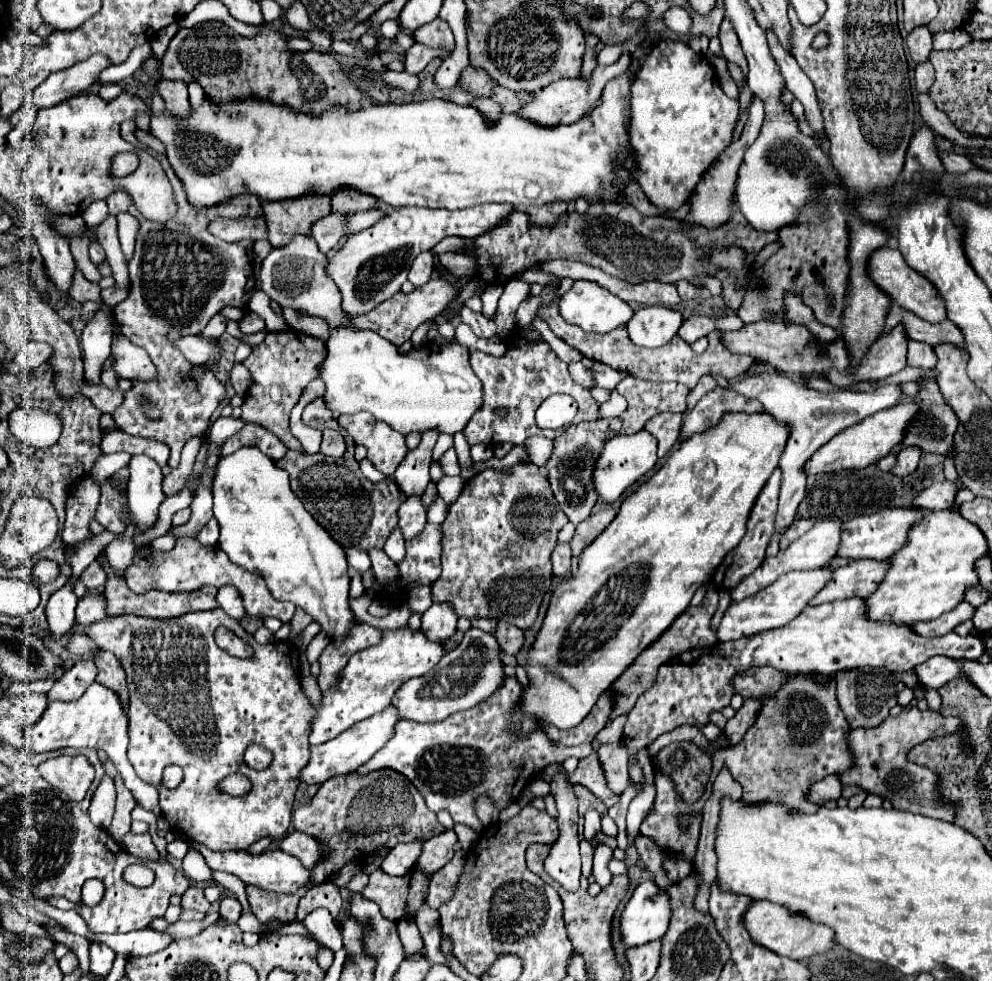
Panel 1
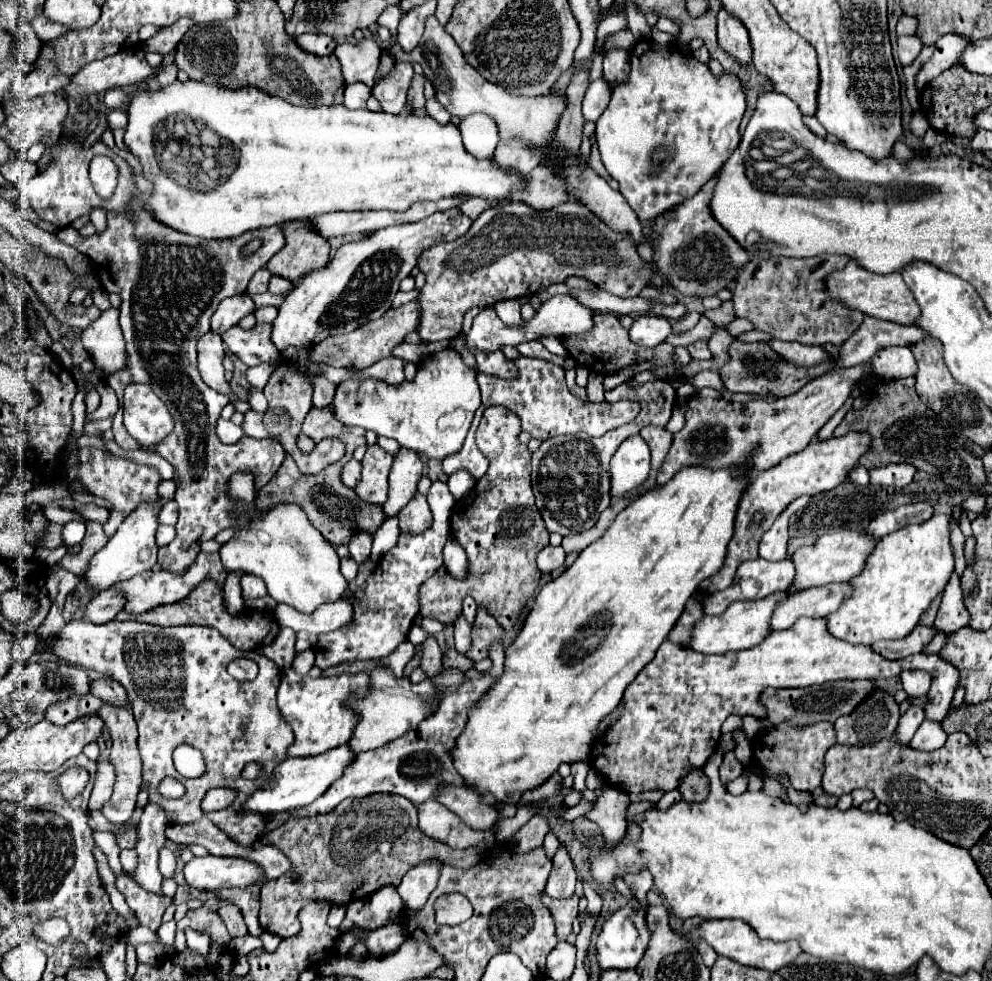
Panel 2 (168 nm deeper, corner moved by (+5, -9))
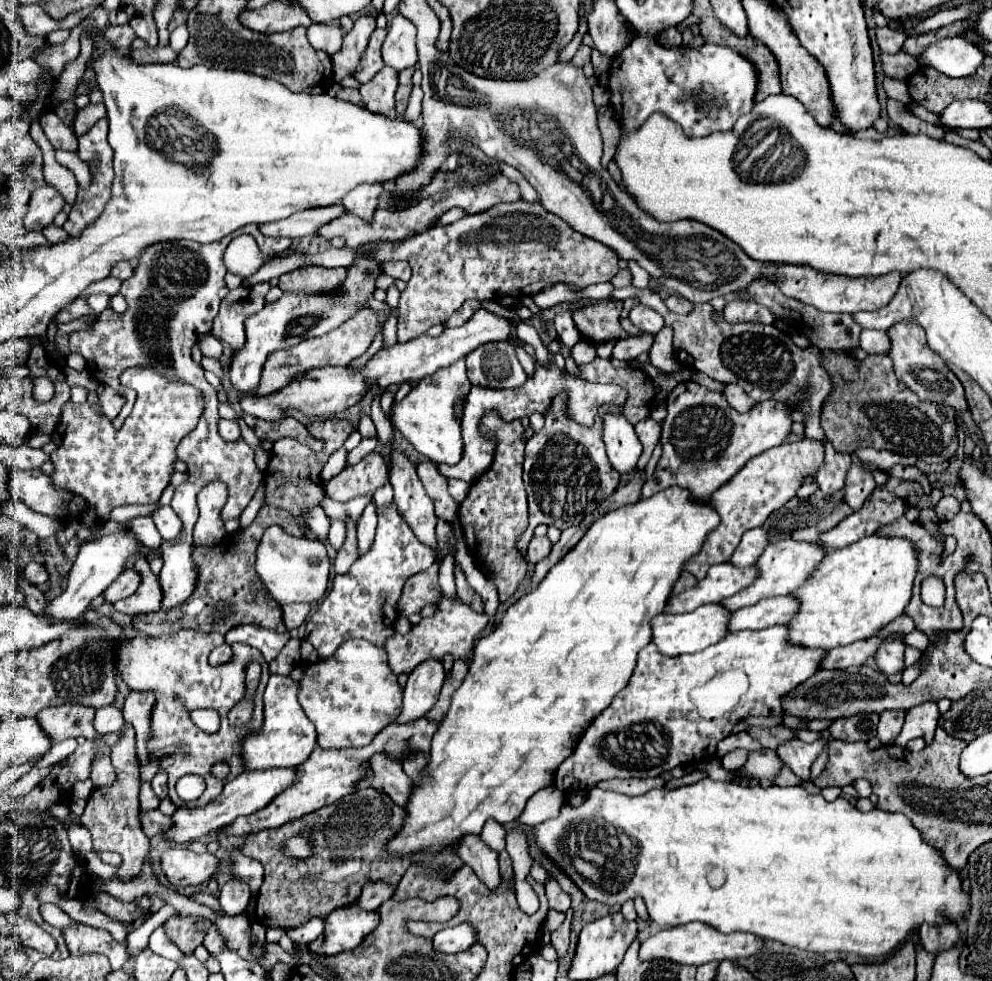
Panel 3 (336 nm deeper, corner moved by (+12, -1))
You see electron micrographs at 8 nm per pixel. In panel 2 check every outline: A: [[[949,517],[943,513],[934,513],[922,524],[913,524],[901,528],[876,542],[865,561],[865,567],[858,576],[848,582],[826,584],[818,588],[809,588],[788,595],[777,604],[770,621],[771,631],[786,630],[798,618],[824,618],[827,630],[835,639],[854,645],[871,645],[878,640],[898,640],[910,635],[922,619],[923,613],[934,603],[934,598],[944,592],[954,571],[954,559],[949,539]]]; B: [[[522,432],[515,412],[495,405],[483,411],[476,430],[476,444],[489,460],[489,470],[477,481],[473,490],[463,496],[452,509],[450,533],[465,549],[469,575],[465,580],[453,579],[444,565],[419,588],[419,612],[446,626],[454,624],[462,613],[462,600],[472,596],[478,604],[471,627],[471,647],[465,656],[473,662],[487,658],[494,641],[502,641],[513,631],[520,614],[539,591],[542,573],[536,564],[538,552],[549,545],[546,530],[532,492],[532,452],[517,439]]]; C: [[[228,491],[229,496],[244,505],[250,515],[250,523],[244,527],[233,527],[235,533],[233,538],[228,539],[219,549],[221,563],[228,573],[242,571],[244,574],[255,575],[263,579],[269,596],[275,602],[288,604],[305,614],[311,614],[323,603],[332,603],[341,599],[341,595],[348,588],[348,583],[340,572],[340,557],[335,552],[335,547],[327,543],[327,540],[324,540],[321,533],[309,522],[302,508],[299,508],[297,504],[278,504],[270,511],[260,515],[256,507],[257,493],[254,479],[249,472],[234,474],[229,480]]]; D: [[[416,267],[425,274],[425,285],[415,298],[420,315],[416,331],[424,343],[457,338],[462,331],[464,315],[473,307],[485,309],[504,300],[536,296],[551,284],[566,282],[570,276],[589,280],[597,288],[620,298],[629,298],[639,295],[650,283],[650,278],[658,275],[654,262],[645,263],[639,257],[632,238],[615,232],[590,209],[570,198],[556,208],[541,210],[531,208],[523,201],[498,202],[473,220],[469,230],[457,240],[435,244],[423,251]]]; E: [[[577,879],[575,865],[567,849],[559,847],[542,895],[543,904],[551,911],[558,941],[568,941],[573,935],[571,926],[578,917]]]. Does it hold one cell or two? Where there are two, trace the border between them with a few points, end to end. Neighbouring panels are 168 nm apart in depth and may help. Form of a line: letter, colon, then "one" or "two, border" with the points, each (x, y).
A: two, border (848, 582), (851, 588), (850, 593), (833, 611), (823, 617)
B: two, border (478, 607), (484, 607), (507, 633)
C: one
D: one
E: two, border (544, 893), (556, 898), (574, 896)

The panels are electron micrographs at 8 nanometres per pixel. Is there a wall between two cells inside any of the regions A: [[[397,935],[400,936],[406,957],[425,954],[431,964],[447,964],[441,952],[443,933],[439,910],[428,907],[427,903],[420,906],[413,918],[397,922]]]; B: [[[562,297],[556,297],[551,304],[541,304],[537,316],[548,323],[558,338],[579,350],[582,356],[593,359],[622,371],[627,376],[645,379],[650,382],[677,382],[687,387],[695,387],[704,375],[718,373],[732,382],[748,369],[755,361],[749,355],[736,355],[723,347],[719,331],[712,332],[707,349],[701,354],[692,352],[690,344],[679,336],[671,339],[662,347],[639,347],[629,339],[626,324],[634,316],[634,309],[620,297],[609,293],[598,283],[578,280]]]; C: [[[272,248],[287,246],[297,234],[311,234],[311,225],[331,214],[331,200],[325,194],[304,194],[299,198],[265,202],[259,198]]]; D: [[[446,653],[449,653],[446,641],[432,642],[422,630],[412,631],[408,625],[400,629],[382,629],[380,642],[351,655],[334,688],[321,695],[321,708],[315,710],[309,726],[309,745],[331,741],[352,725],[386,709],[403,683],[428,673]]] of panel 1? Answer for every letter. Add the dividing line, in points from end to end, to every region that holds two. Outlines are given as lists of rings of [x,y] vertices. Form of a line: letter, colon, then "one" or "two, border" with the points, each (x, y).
A: two, border (413, 917), (419, 935), (425, 953)
B: two, border (561, 297), (558, 302), (561, 316), (584, 330), (602, 333), (620, 325), (625, 326)
C: one
D: one

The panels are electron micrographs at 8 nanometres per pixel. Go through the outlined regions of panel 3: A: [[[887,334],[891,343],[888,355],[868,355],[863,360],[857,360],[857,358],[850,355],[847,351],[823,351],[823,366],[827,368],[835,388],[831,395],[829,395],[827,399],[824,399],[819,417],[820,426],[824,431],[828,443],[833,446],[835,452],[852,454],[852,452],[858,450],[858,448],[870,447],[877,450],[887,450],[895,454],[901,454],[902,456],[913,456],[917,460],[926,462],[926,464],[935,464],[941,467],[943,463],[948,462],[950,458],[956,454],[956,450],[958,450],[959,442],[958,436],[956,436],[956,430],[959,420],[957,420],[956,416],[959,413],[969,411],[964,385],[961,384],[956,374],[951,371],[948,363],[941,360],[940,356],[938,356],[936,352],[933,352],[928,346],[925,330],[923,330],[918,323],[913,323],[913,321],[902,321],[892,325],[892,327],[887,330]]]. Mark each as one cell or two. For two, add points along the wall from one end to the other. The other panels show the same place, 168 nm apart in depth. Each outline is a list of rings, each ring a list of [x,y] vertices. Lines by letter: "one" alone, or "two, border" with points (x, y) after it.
A: two, border (888, 355), (895, 375), (911, 391), (921, 399), (949, 406), (958, 413)

